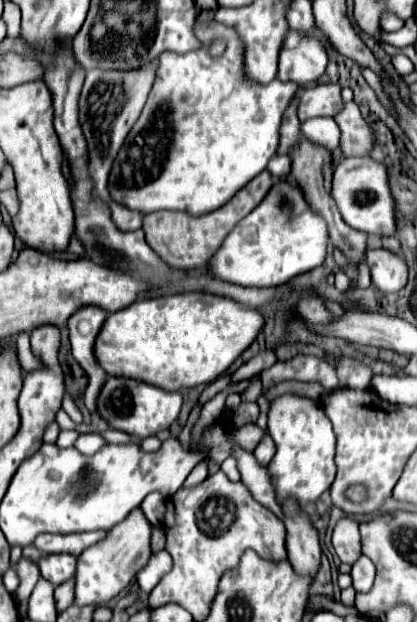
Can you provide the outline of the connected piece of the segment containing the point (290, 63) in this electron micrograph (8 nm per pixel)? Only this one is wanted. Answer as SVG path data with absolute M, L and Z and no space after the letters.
M288 28L284 46L280 50L278 78L282 82L296 82L298 86L318 80L328 66L324 42L314 34Z

